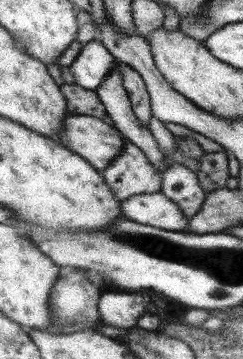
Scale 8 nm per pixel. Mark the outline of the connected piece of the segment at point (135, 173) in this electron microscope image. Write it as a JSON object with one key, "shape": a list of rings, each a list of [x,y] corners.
{"shape":[[[123,139],[123,148],[113,162],[98,172],[119,202],[131,195],[161,190],[160,173],[148,163],[142,151],[127,139]]]}

